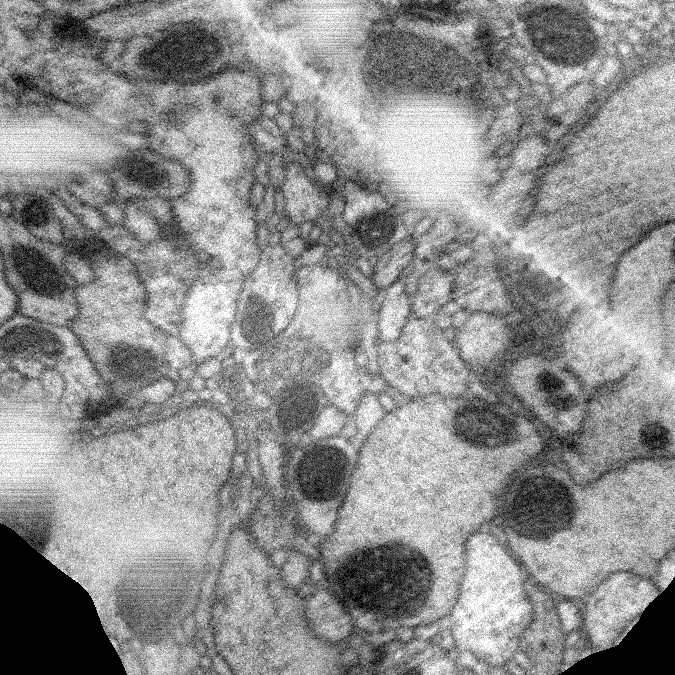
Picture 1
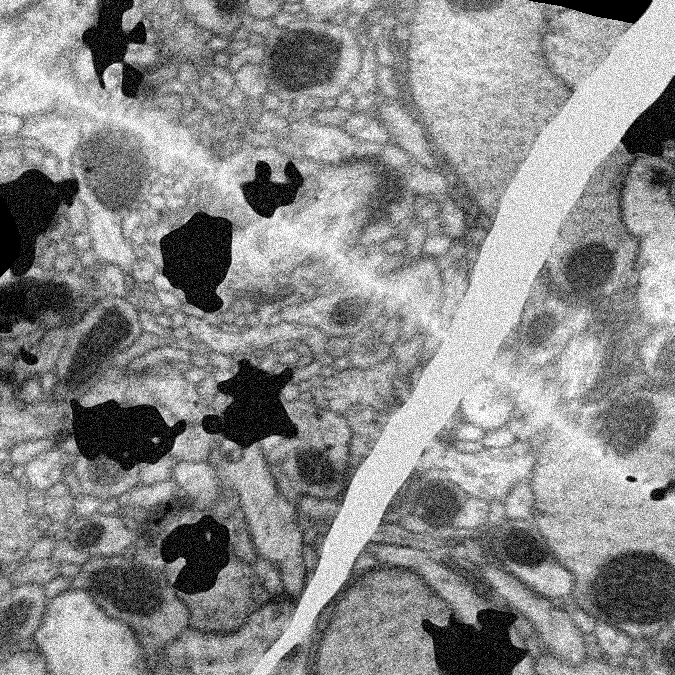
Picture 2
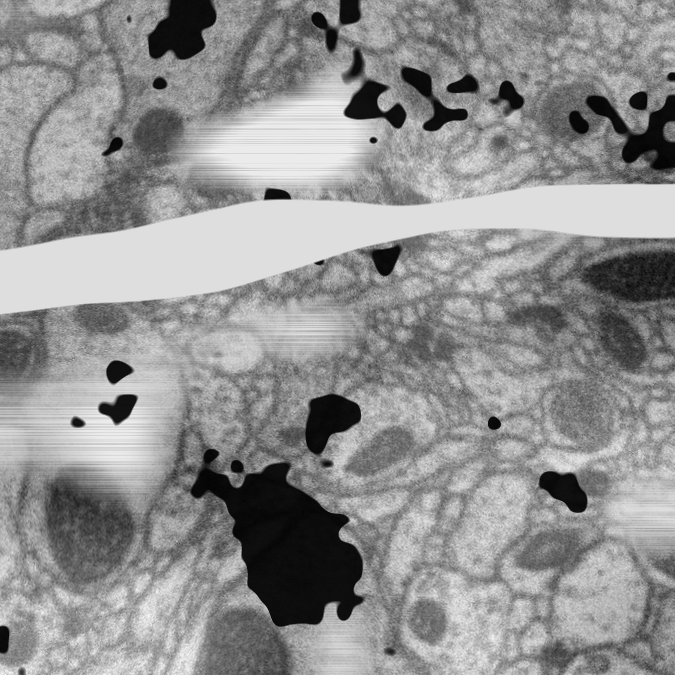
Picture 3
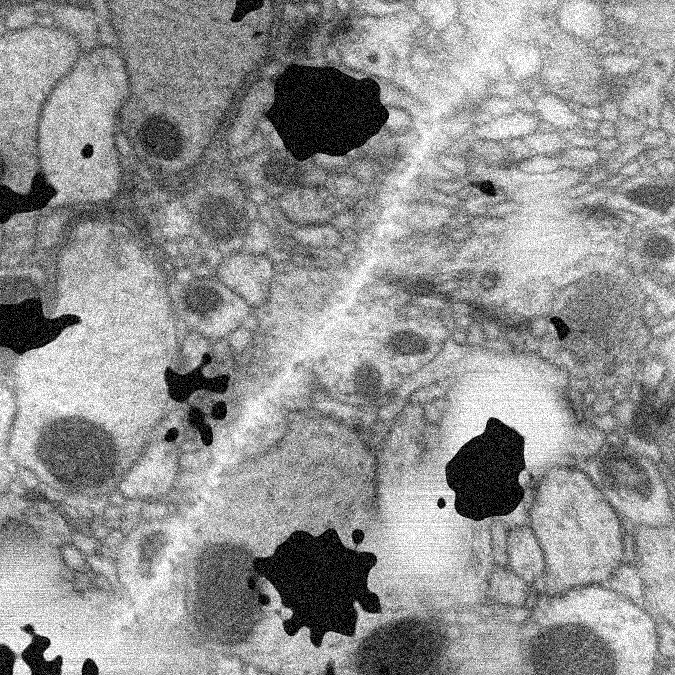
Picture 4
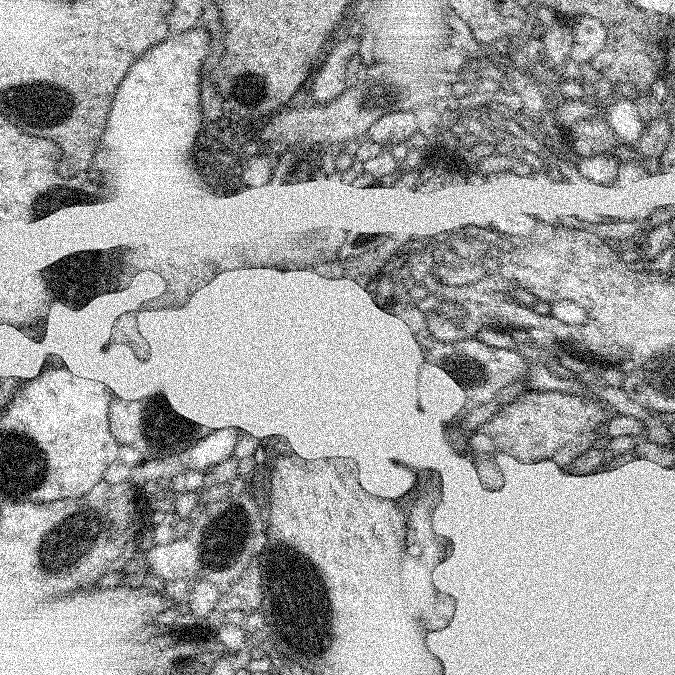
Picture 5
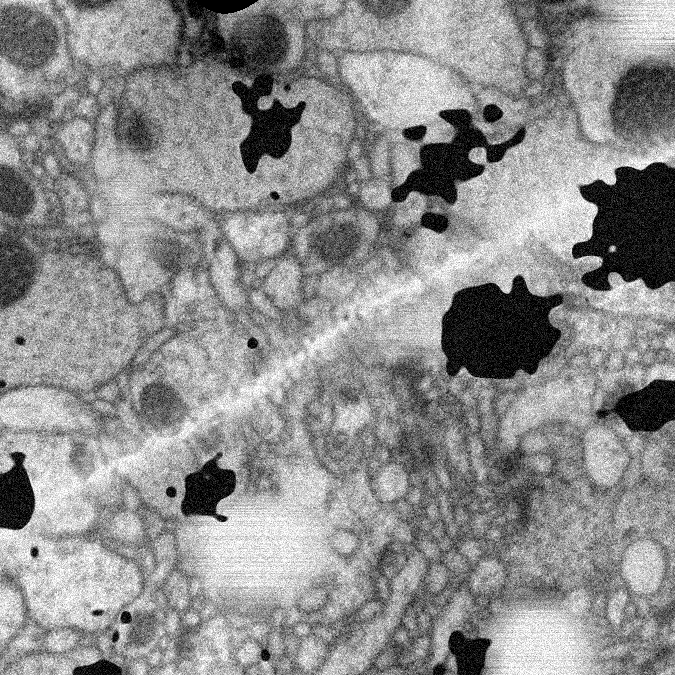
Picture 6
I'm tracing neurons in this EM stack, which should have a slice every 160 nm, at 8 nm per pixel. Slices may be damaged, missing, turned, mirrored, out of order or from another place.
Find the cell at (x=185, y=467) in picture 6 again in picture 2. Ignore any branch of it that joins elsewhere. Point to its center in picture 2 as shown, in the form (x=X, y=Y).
(x=220, y=595)

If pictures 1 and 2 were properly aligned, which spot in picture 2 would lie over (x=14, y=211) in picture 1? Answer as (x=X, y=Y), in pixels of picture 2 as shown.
(x=67, y=547)

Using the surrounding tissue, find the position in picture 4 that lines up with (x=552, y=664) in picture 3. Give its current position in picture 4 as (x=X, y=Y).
(x=544, y=591)

